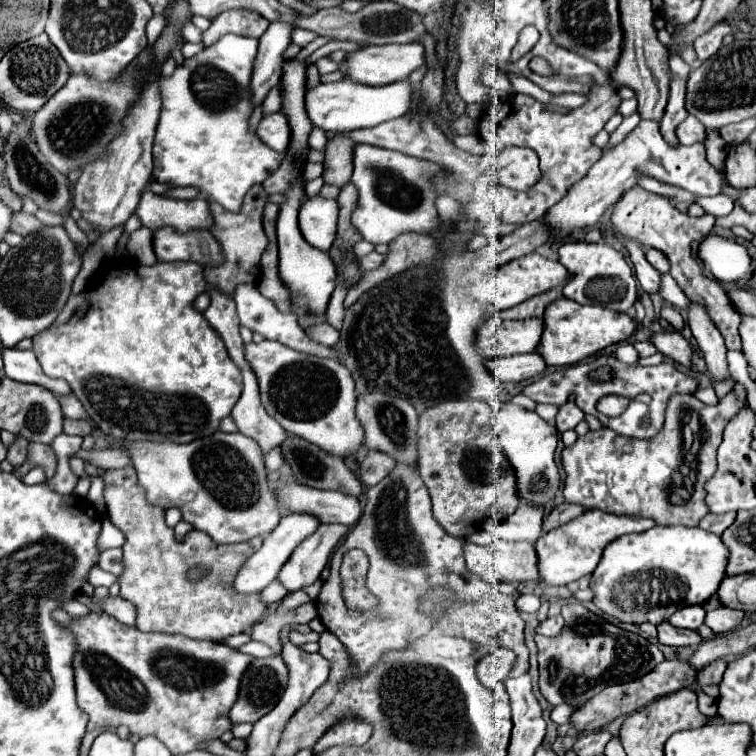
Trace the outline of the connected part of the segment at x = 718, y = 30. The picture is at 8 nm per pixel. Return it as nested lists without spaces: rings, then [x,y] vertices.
[[[719,23],[717,27],[713,27],[711,31],[707,31],[705,35],[697,37],[695,39],[695,53],[697,53],[697,59],[699,61],[705,61],[709,59],[713,53],[717,53],[717,49],[721,47],[721,41],[727,33],[733,33],[733,29],[725,23]]]

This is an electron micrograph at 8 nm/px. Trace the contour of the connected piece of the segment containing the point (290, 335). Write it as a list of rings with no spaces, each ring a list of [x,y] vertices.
[[[237,285],[235,293],[233,293],[233,299],[237,303],[237,315],[241,319],[241,325],[249,327],[253,333],[261,333],[265,339],[271,339],[271,341],[279,341],[291,349],[297,349],[297,351],[303,351],[303,353],[309,353],[309,355],[317,355],[317,357],[331,357],[331,359],[337,359],[335,351],[329,349],[329,347],[323,347],[315,341],[311,341],[305,331],[299,327],[297,323],[297,317],[293,313],[281,313],[277,311],[277,307],[273,305],[273,301],[269,301],[267,297],[263,297],[259,293],[257,287],[253,285]]]

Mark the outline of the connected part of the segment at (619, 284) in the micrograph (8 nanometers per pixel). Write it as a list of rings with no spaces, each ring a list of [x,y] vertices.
[[[565,243],[559,247],[559,261],[569,269],[569,281],[563,295],[581,305],[599,305],[613,311],[629,311],[637,301],[637,281],[625,257],[611,245],[599,243]]]

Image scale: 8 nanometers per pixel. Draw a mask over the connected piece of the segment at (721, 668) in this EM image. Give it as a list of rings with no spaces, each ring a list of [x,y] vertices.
[[[715,661],[711,665],[707,665],[699,677],[697,677],[697,685],[699,687],[705,687],[705,685],[719,685],[721,679],[723,679],[723,673],[725,673],[725,661]]]

